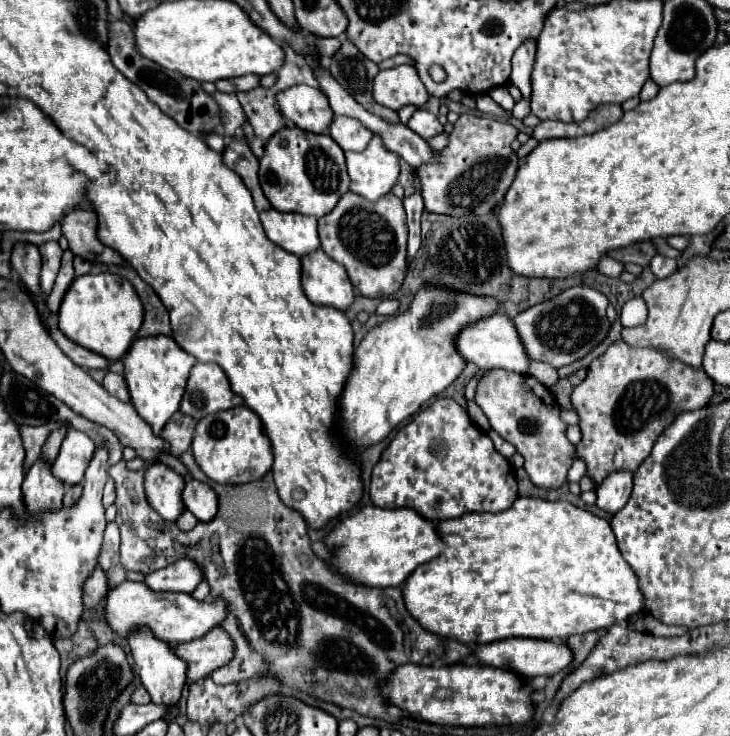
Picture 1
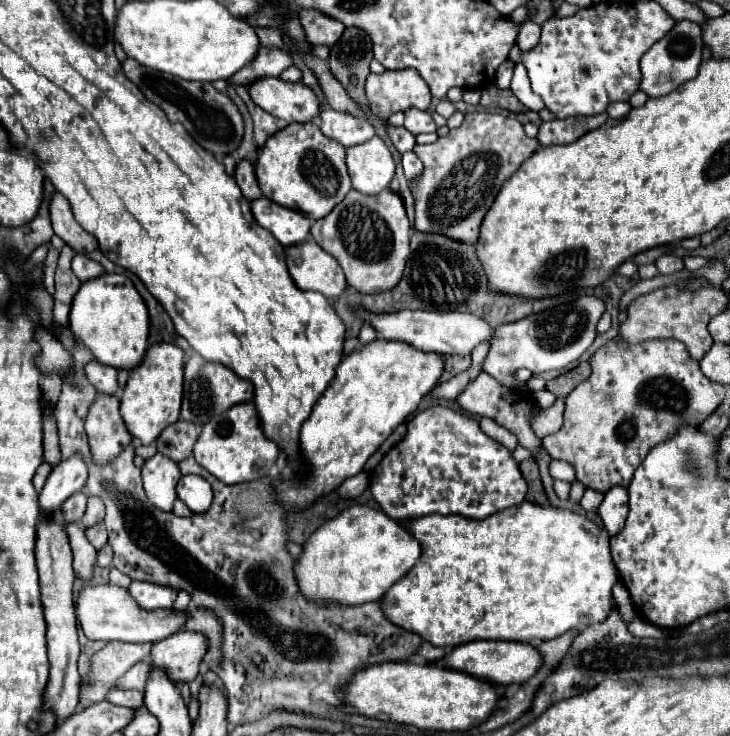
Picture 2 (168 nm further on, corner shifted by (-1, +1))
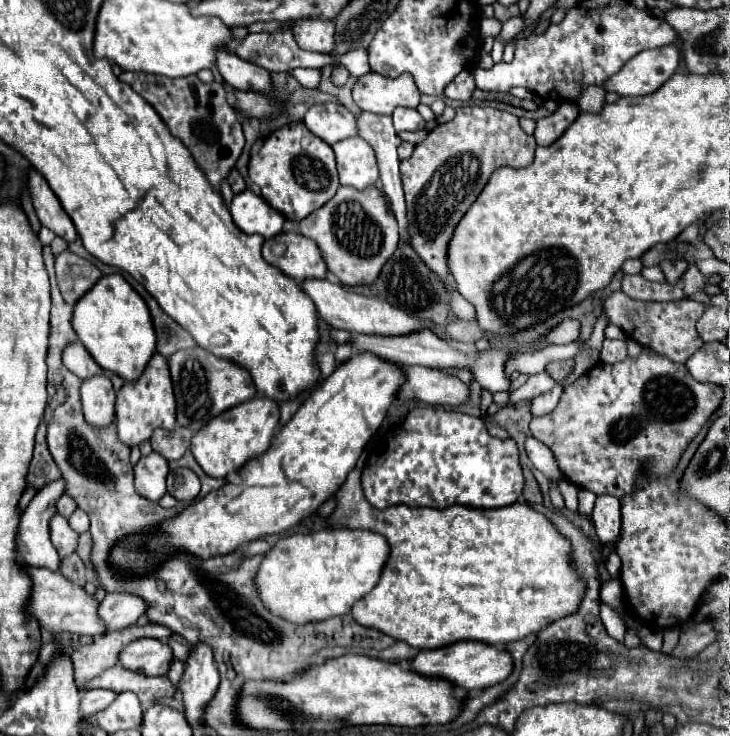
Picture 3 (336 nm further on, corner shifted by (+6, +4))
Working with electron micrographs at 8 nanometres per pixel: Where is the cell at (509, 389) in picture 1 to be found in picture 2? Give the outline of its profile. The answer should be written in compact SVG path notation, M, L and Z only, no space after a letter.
M480 373L476 377L476 381L472 381L464 393L458 397L458 403L462 409L466 409L468 413L476 413L476 415L482 415L482 417L488 417L488 419L494 419L498 425L506 427L508 431L512 431L516 437L518 437L518 443L528 449L532 453L534 459L538 459L540 455L540 449L542 449L542 439L536 437L534 429L532 429L532 419L538 411L542 411L534 401L532 401L532 393L530 391L514 391L514 389L508 389L504 387L498 379L494 379L492 375L488 373Z

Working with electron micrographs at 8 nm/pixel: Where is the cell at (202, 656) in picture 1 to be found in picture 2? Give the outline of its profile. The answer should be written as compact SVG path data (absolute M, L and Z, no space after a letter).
M178 631L152 647L152 663L164 667L172 681L192 681L208 651L206 635L198 631Z

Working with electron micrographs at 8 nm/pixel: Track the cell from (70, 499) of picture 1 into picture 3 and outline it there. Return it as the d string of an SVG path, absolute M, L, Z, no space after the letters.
M63 494L63 496L59 498L59 502L57 502L57 512L59 512L61 516L65 516L65 518L69 518L69 516L75 512L75 508L77 508L75 500L71 500L67 494Z

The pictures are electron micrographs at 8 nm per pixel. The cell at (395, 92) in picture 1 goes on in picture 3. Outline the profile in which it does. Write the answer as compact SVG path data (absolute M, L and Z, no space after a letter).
M365 74L353 86L353 100L361 110L373 114L391 114L397 106L417 108L419 90L411 76L385 78L379 74Z

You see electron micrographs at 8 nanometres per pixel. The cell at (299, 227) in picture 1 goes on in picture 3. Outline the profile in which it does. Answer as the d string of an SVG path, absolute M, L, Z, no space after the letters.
M251 190L235 194L229 210L233 222L245 234L259 234L263 238L271 238L283 230L283 214L273 210L261 196L255 196Z

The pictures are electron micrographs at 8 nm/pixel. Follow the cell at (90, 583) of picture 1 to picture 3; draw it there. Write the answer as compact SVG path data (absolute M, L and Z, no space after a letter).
M55 514L49 520L49 530L53 530L51 532L51 542L57 548L59 556L69 556L69 554L75 552L79 534L73 532L73 528L67 524L67 518L63 518L61 514Z

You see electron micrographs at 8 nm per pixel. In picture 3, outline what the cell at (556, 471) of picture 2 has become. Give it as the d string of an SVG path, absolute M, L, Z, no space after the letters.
M529 436L529 438L525 440L525 450L527 450L527 456L529 456L529 460L533 462L533 466L535 466L537 470L541 470L547 478L549 478L549 476L559 476L559 478L563 478L563 474L561 474L557 462L555 462L553 452L551 452L543 442L539 442L537 438Z

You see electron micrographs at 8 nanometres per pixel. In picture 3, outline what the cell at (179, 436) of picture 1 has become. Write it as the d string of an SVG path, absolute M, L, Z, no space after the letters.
M175 428L171 432L155 430L149 442L153 446L153 452L157 452L163 458L167 458L169 462L173 462L185 454L185 450L189 448L189 440L191 440L189 428Z

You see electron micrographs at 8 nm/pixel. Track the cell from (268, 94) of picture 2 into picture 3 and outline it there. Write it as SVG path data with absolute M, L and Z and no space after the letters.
M219 48L215 52L215 58L217 58L215 64L217 64L223 80L229 82L233 88L237 88L237 90L257 90L257 92L263 92L263 94L269 92L271 76L269 76L267 70L239 58L235 52L231 52L227 48Z

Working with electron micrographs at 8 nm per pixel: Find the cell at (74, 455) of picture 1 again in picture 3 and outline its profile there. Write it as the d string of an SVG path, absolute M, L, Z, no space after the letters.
M63 480L47 484L43 492L37 492L27 510L21 514L17 530L17 552L29 564L37 568L49 568L51 572L59 570L59 554L49 540L47 520L51 512L57 512L55 504L63 494Z

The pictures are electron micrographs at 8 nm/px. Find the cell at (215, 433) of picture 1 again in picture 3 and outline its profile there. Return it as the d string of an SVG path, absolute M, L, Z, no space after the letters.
M251 398L235 408L213 418L191 438L191 452L197 464L205 470L205 474L213 478L225 478L231 472L237 472L247 460L259 456L271 444L275 428L279 424L279 406L269 398Z

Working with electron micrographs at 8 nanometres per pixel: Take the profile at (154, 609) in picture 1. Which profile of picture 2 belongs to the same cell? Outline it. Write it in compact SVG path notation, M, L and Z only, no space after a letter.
M96 585L96 587L84 587L80 591L80 599L76 605L78 621L82 625L82 631L88 639L100 639L100 641L124 641L124 643L158 643L166 639L168 635L178 633L186 625L186 611L174 611L174 609L160 609L160 611L148 611L142 609L128 589L118 585Z

